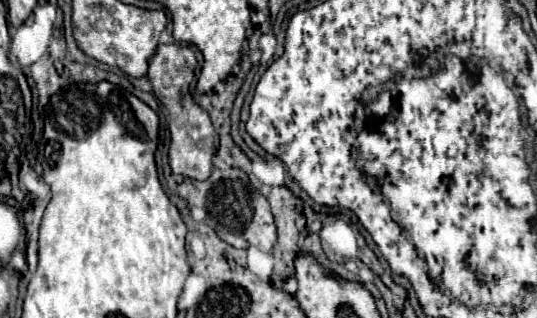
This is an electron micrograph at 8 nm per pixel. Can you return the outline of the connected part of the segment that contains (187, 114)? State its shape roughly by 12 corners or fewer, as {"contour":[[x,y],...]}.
{"contour":[[158,45],[148,79],[170,115],[170,167],[204,181],[218,133],[194,103],[188,45]]}

